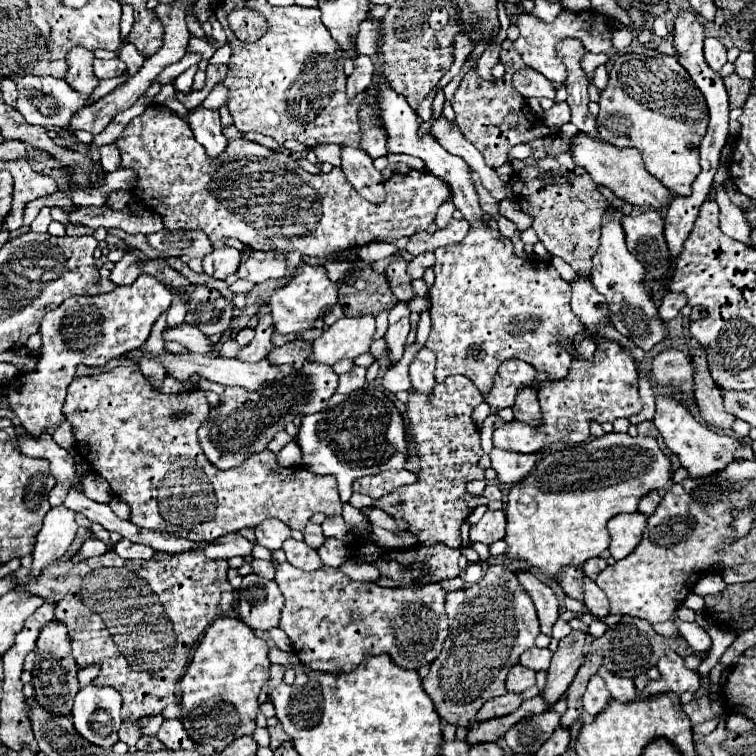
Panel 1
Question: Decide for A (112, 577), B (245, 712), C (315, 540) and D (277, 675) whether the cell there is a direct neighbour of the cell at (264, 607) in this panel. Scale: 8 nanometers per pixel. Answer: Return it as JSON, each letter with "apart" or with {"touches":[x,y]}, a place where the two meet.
{"A":{"touches":[235,598]},"B":{"touches":[245,624]},"C":"apart","D":"apart"}

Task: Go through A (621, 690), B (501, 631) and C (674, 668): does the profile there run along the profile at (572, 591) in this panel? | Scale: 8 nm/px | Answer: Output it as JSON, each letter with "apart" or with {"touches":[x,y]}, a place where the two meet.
{"A":"apart","B":"apart","C":"apart"}

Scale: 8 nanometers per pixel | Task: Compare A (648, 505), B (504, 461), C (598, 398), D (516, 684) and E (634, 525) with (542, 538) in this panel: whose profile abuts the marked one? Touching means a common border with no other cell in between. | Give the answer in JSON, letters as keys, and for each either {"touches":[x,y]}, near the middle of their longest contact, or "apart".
{"A":{"touches":[644,496]},"B":{"touches":[528,474]},"C":{"touches":[582,443]},"D":"apart","E":{"touches":[609,520]}}

